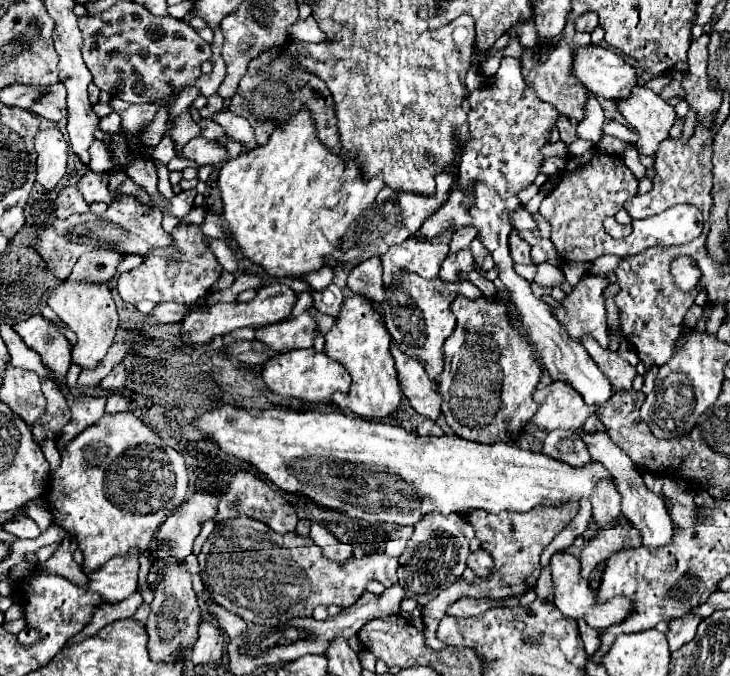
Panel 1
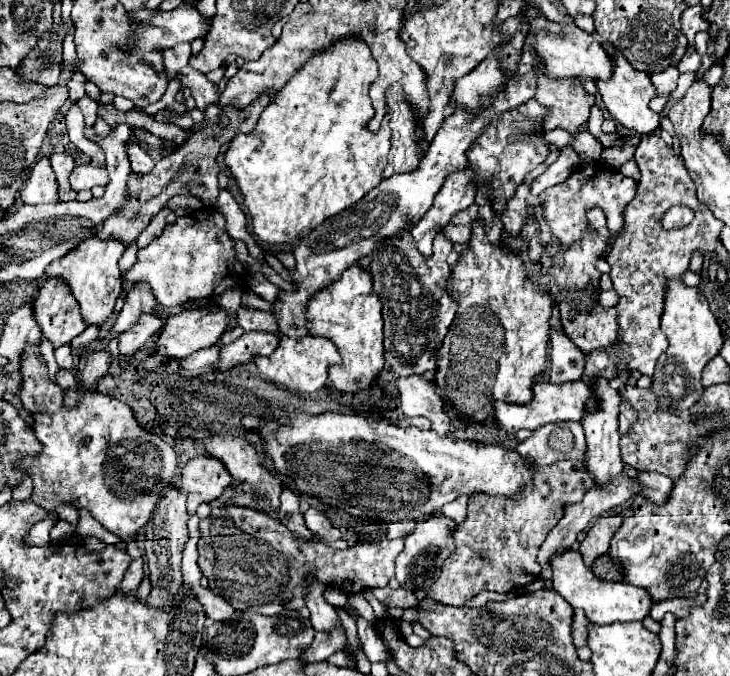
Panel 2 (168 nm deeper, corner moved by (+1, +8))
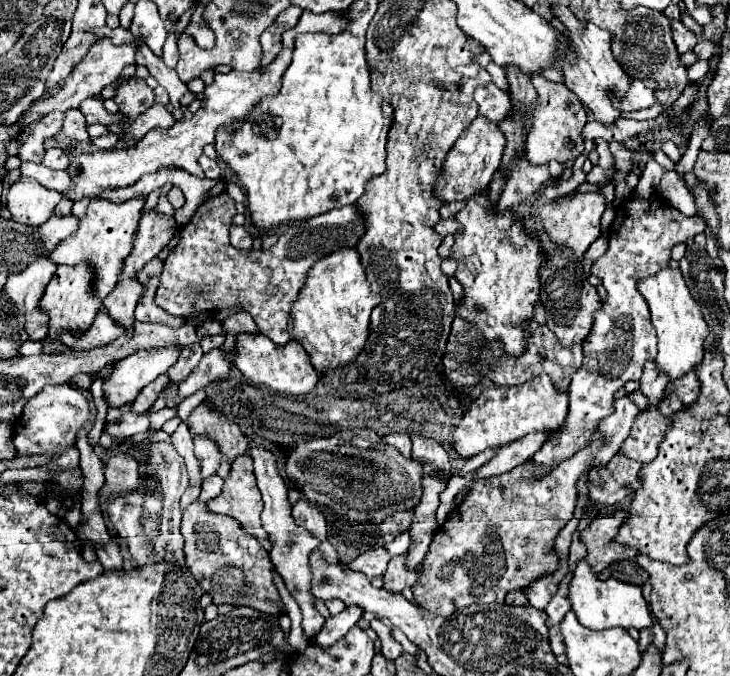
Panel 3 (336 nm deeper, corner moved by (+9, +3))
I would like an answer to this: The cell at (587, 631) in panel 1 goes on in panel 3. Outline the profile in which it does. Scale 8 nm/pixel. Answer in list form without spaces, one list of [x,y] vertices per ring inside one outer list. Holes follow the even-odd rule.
[[[555,625],[555,627],[549,629],[549,645],[551,645],[551,651],[553,651],[555,655],[561,655],[561,653],[563,653],[563,641],[561,641],[559,625]]]

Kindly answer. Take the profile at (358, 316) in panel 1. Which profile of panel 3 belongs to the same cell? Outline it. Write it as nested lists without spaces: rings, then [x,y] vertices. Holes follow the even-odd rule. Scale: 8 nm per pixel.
[[[343,247],[319,259],[309,269],[307,279],[291,305],[291,337],[303,345],[317,371],[347,365],[365,345],[369,331],[369,315],[381,297],[371,293],[359,251]]]

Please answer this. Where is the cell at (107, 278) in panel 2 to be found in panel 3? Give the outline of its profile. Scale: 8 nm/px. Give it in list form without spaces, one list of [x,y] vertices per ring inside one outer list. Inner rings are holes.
[[[133,197],[123,203],[113,203],[107,199],[93,199],[87,205],[85,217],[79,221],[77,233],[63,239],[51,251],[51,259],[57,265],[61,265],[61,263],[77,265],[81,261],[87,263],[95,273],[95,285],[93,285],[95,295],[103,301],[109,295],[109,291],[117,285],[117,277],[123,267],[123,261],[133,251],[133,237],[135,237],[139,219],[141,219],[143,205],[145,205],[145,197]]]

